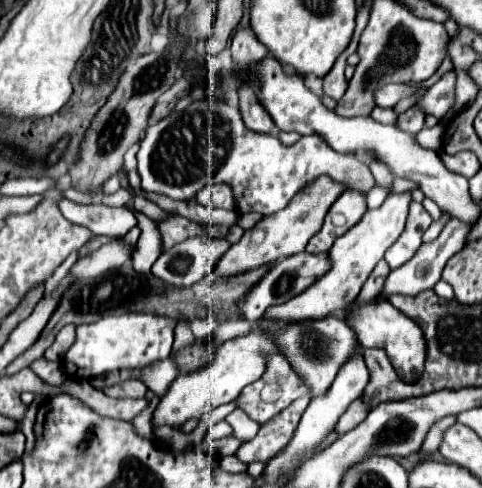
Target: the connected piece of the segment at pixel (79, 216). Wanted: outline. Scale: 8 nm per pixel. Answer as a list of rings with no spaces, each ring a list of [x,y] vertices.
[[[68,198],[58,200],[58,208],[62,216],[74,224],[86,226],[96,236],[108,236],[108,238],[124,238],[138,222],[130,208],[112,208],[102,202],[94,204],[78,204]]]

